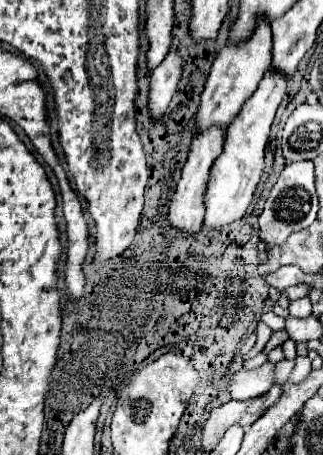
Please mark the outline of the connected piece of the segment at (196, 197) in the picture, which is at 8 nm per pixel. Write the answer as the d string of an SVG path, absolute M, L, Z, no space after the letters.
M210 129L210 133L202 133L198 141L192 141L192 151L188 155L186 165L182 167L182 175L178 181L178 187L172 195L170 209L168 209L168 223L176 231L184 231L186 235L196 235L202 227L202 193L206 191L206 177L210 171L210 165L222 153L222 141L224 141L224 131L220 129Z

